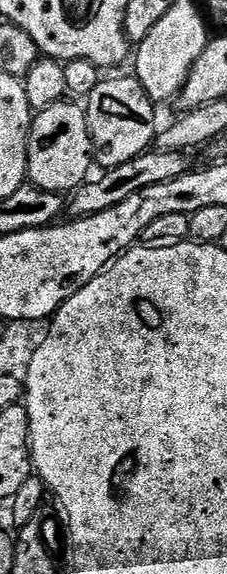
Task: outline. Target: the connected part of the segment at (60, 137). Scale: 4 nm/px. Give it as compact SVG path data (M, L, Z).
M81 103L53 104L31 119L26 175L35 188L59 194L73 193L87 183L93 164L94 147L88 134L86 109Z

